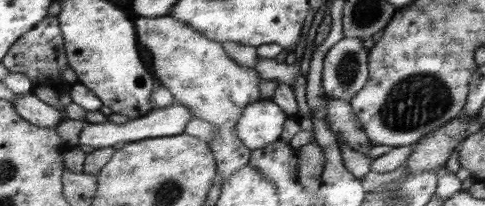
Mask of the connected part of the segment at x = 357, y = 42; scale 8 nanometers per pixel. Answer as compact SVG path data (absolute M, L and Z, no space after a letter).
M346 38L336 43L324 58L324 95L351 101L369 82L371 50L364 48L364 39Z

